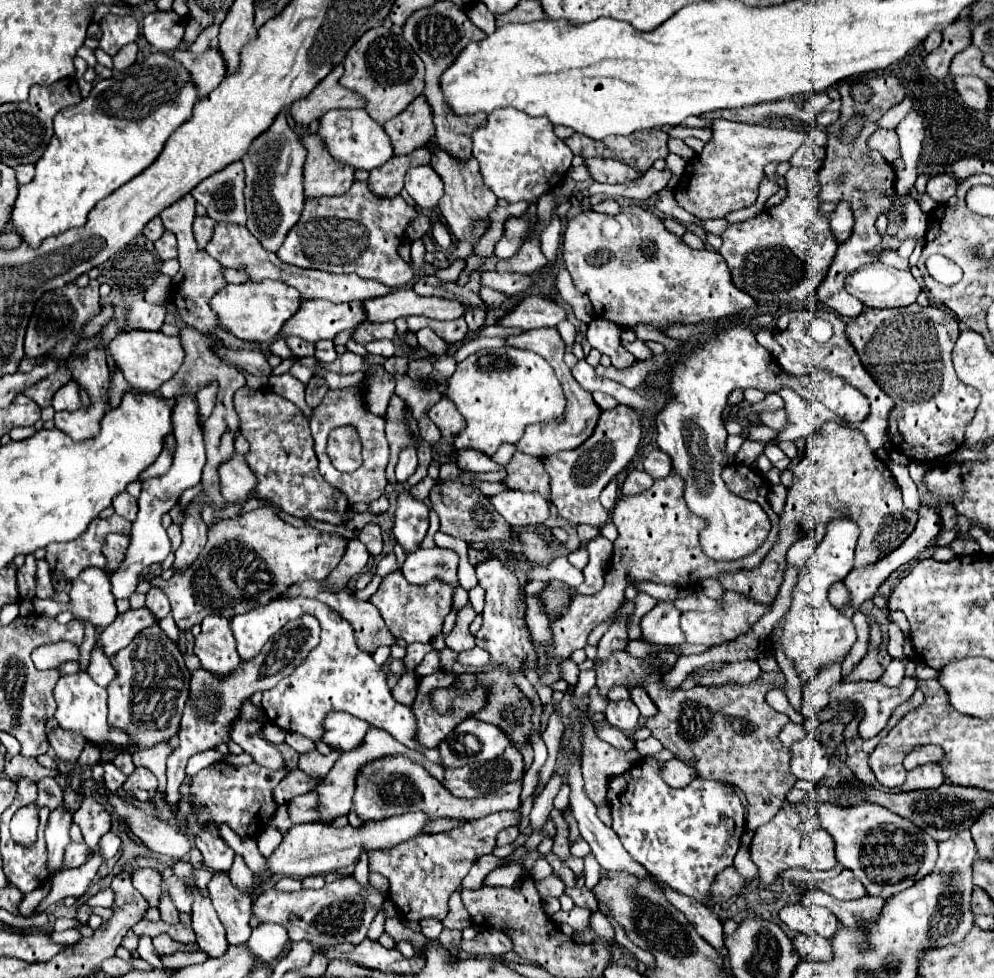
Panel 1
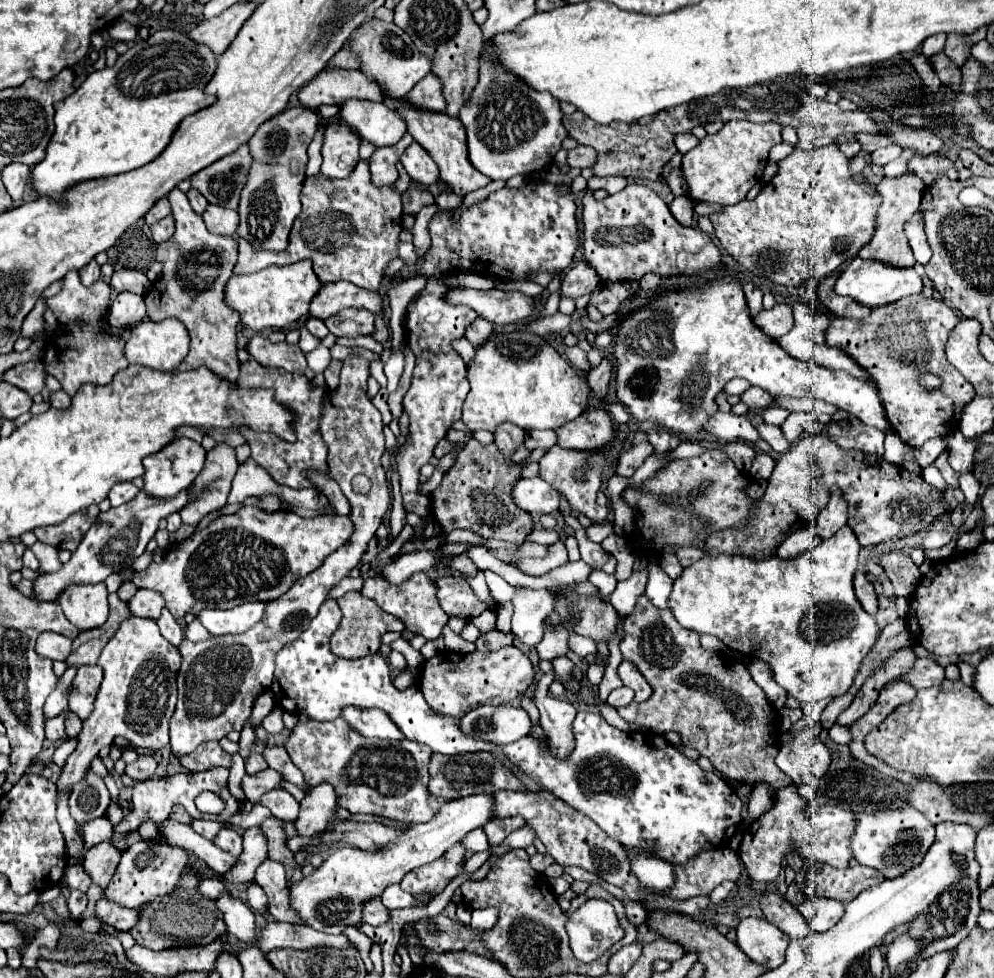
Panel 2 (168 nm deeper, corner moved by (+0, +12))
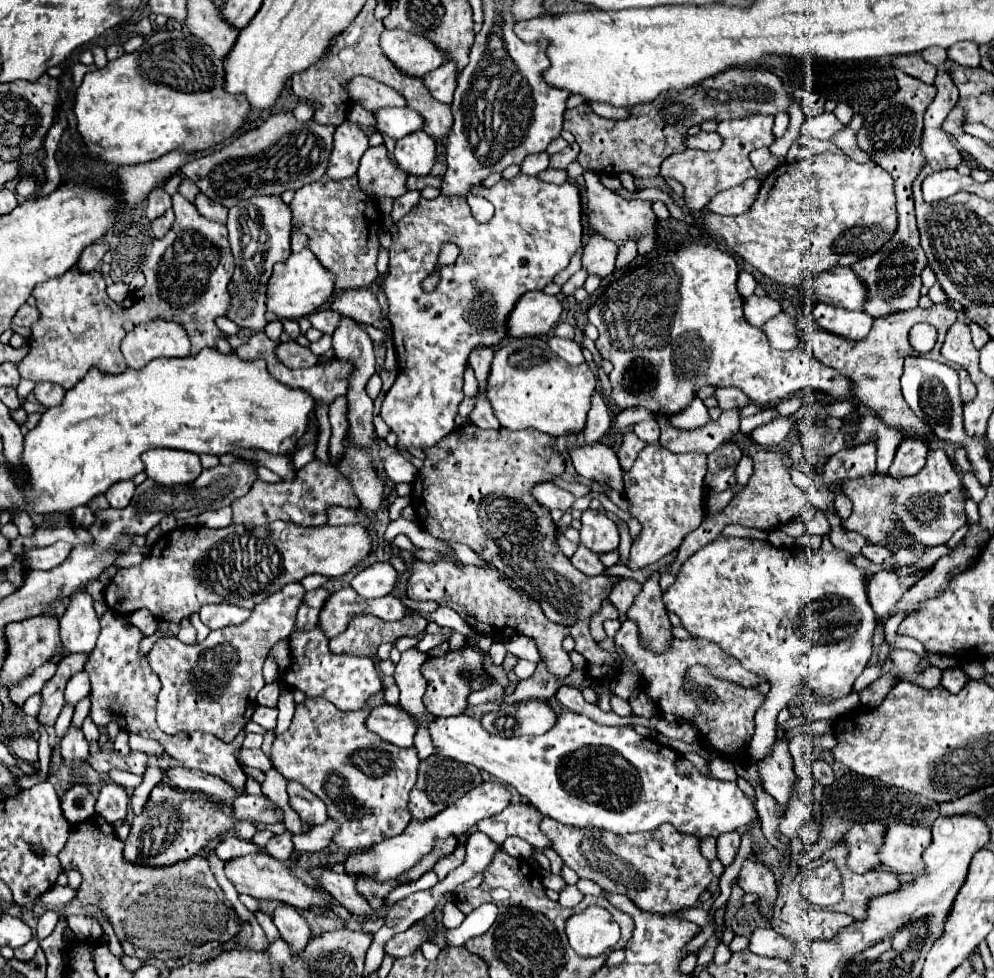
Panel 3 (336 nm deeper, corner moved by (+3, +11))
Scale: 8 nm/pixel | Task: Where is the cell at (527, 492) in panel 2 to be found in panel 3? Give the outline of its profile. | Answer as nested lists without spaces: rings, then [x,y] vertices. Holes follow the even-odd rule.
[[[543,482],[543,484],[537,484],[533,488],[533,496],[539,500],[541,506],[553,510],[553,508],[559,508],[559,510],[569,510],[575,502],[575,496],[565,490],[565,488],[559,488],[557,484],[553,482]]]

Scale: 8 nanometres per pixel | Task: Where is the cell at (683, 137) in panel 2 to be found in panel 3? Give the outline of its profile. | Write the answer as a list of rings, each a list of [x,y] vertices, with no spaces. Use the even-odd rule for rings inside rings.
[[[699,132],[697,136],[689,136],[687,140],[687,148],[699,148],[699,150],[719,150],[721,144],[721,136],[717,132]]]

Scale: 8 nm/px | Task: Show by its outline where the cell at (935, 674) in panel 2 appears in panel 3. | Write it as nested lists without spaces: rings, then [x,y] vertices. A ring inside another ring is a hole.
[[[955,666],[955,668],[943,672],[941,686],[945,686],[951,694],[955,694],[955,692],[959,692],[967,682],[969,682],[969,678],[967,678],[967,674],[961,670],[961,666]]]

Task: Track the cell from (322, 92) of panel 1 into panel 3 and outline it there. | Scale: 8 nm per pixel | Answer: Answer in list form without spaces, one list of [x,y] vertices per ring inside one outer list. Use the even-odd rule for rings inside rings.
[[[365,76],[353,78],[347,86],[347,92],[353,102],[363,104],[369,112],[377,112],[379,108],[387,108],[387,106],[405,106],[407,104],[407,100],[403,100],[403,96],[399,96],[399,92],[395,92],[393,88],[387,88],[385,84],[379,84],[371,78],[365,78]]]

